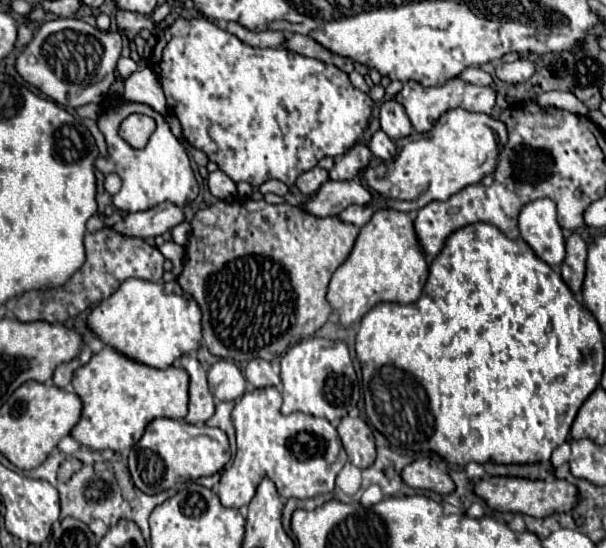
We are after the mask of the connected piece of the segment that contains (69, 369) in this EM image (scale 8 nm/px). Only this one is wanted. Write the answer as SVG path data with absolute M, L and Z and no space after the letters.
M73 359L73 361L69 361L69 363L61 363L57 369L55 369L55 373L53 373L53 383L57 385L57 387L67 387L69 383L71 383L71 377L73 377L73 373L75 373L75 369L79 367L81 363L79 363L79 359Z

